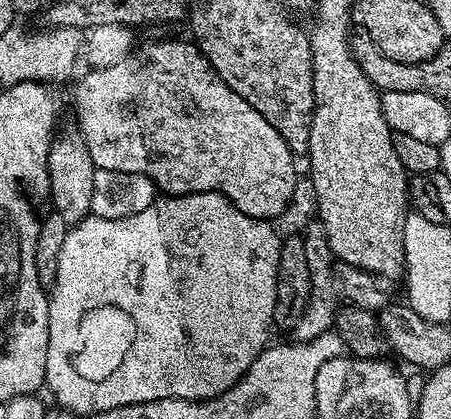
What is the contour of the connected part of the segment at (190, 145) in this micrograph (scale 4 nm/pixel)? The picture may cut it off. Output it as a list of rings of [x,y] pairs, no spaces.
[[[158,39],[155,43],[146,43],[141,47],[142,44],[117,65],[108,65],[108,69],[87,70],[87,75],[74,87],[74,111],[78,114],[76,127],[88,145],[88,153],[95,168],[99,171],[112,169],[120,173],[140,173],[151,179],[162,195],[191,195],[217,191],[228,201],[232,201],[232,205],[236,205],[242,215],[253,219],[277,220],[277,215],[284,214],[286,206],[293,201],[294,186],[298,183],[298,175],[294,172],[296,156],[288,149],[284,137],[280,137],[280,133],[276,133],[276,129],[272,129],[272,125],[268,125],[268,121],[264,121],[264,117],[260,117],[260,113],[256,113],[256,109],[252,109],[252,105],[248,105],[244,97],[240,97],[240,93],[236,93],[218,76],[216,69],[212,69],[210,62],[203,57],[197,43],[185,43],[182,39]]]

